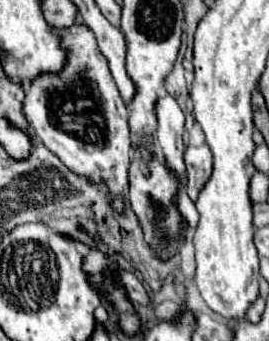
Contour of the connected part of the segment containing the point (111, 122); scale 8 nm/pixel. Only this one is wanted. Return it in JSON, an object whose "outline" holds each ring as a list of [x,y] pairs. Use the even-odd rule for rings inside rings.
{"outline":[[[73,25],[69,29],[59,31],[65,47],[69,47],[69,67],[61,71],[61,75],[41,75],[41,79],[35,79],[31,87],[27,89],[25,101],[23,101],[23,113],[33,123],[37,135],[41,137],[43,145],[51,149],[59,159],[79,177],[85,177],[89,183],[105,183],[111,195],[111,207],[117,213],[125,213],[127,205],[123,199],[123,193],[129,185],[129,165],[131,165],[131,139],[129,139],[129,125],[127,125],[127,111],[123,105],[123,99],[117,91],[117,85],[113,83],[113,77],[109,75],[109,65],[105,63],[105,57],[101,55],[97,41],[93,39],[93,31],[85,25]],[[79,99],[85,99],[83,113],[77,111],[75,103]]]}

